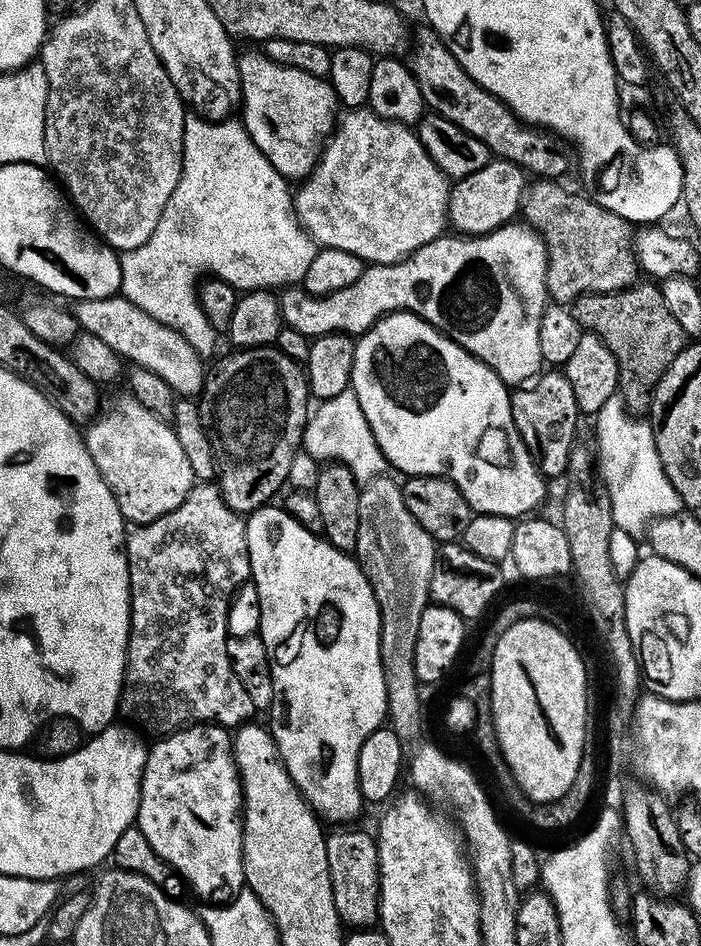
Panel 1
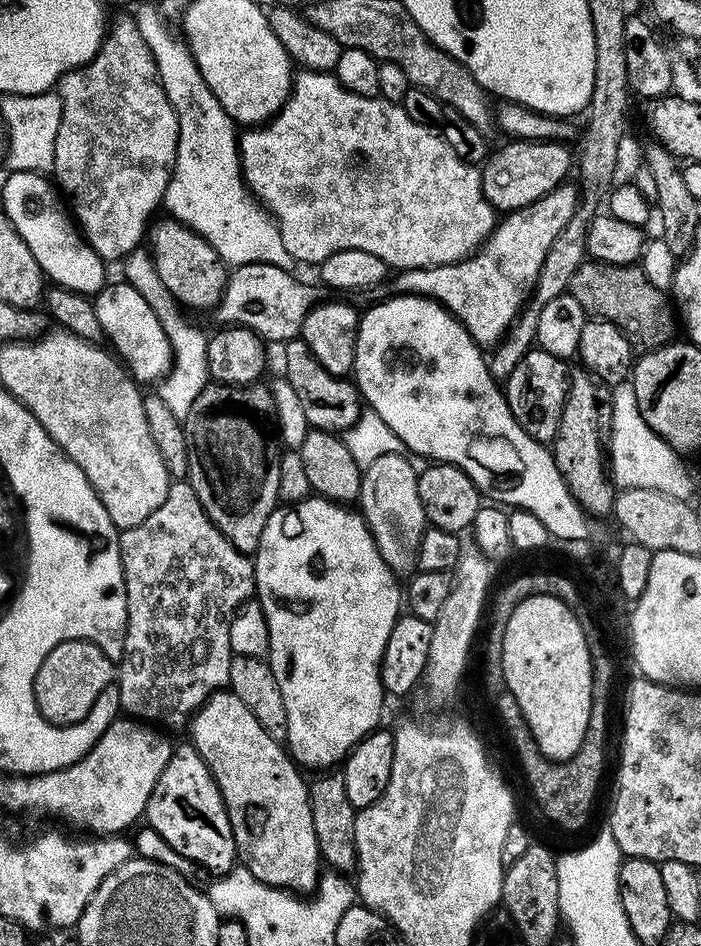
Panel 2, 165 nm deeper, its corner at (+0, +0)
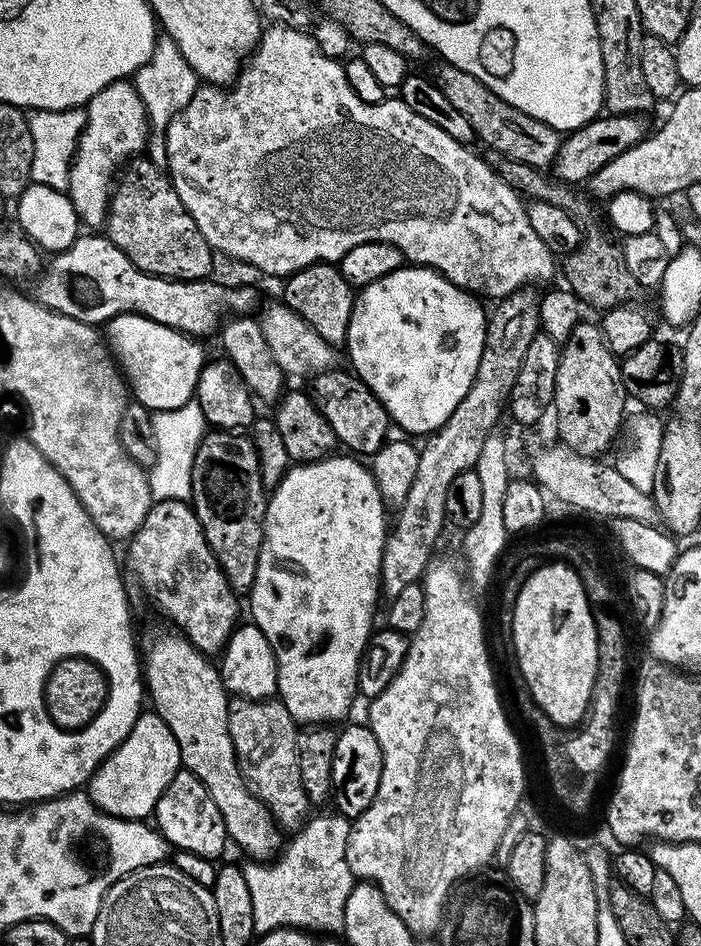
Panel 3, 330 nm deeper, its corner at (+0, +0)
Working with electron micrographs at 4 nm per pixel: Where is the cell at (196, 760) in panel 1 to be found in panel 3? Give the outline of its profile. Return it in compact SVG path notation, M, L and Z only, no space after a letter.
M187 770L176 772L170 786L166 786L162 798L158 798L154 824L169 845L182 852L217 858L216 856L223 854L224 844L229 843L228 831L222 822L218 806L214 806L214 798L210 798L200 779Z

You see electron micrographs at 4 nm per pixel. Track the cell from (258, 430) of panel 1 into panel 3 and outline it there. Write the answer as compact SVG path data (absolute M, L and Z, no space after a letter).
M236 430L205 431L202 442L194 454L192 467L192 508L206 534L206 542L226 578L226 582L237 594L251 593L252 583L258 570L260 547L264 541L264 515L268 509L268 496L258 466L258 450L251 435Z

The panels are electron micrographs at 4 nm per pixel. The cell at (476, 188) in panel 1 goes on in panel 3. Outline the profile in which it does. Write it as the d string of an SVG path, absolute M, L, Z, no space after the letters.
M604 114L601 120L589 119L583 126L569 131L563 137L556 159L550 165L551 175L564 184L583 185L598 170L602 170L606 162L618 158L618 154L630 150L649 135L650 127L648 128L644 120L647 119L640 114L626 116Z

